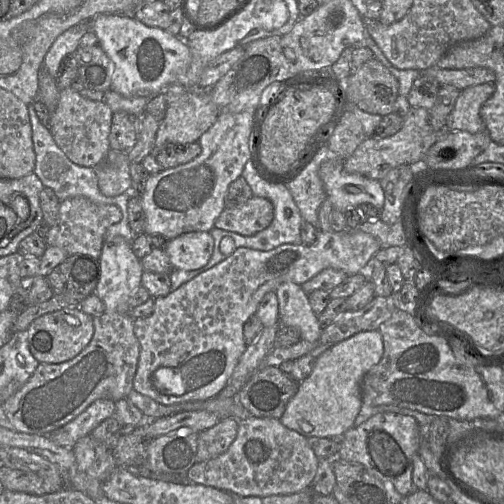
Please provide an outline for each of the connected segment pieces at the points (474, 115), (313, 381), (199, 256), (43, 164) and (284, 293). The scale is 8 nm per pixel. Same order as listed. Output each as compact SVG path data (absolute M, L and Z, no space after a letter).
M494 82L471 86L460 91L454 108L447 117L445 131L469 133L485 131L486 127L480 116L480 109L494 92Z
M379 330L362 331L330 347L316 358L311 374L298 384L297 393L290 399L280 418L288 429L304 437L338 439L353 427L363 405L361 384L365 374L381 360L384 352L383 338Z
M195 231L184 233L168 241L165 252L173 269L196 270L207 264L214 247L210 232Z
M27 105L28 115L32 127L32 142L33 149L35 152L35 167L33 173L38 176L44 187L51 188L56 194L60 202L73 196L87 195L87 188L93 186L96 189L96 184L98 184L98 179L96 175L95 168L83 167L74 164L68 159L68 157L63 153L63 151L57 146L53 139L53 136L48 128L48 126L42 124L38 119L36 112L34 111L33 105Z
M285 282L275 292L279 304L279 325L297 328L301 340L319 342L322 328L301 285Z

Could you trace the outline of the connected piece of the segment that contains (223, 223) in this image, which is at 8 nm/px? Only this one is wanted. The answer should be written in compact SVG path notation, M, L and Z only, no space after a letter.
M252 196L233 208L224 208L214 222L214 227L252 236L267 228L274 218L274 207L270 200Z

